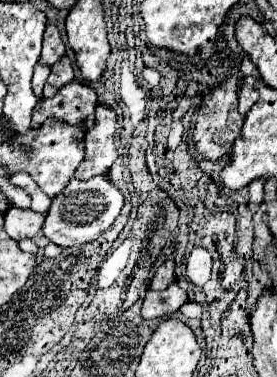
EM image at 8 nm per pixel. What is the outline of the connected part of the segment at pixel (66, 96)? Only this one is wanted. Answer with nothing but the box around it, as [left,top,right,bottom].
[32,81,95,131]

